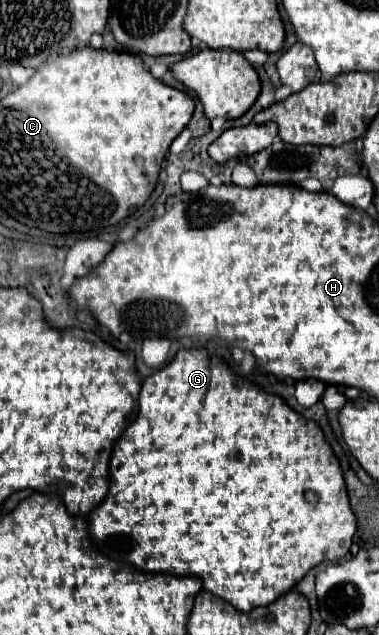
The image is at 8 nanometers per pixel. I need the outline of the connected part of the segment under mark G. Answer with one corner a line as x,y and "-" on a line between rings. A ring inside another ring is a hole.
179,349
177,355
155,371
151,377
143,379
141,387
141,409
137,419
123,431
111,459
111,487
105,501
95,507
89,513
89,533
93,543
115,561
127,561
135,565
141,571
153,571
153,573
171,573
171,575
197,575
203,581
203,589
211,591
213,595
229,601
239,611
251,611
253,607
267,605
275,601
279,595
291,591
315,565
321,561
335,561
349,553
351,539
355,535
355,515
349,507
347,487
343,479
343,471
339,467
339,459
335,457
331,445
325,441
321,427
305,419
303,415
295,413
283,397
265,393
255,383
237,377
229,365
213,355
209,357
207,351
201,349
-
307,491
313,491
317,495
313,503
305,497

